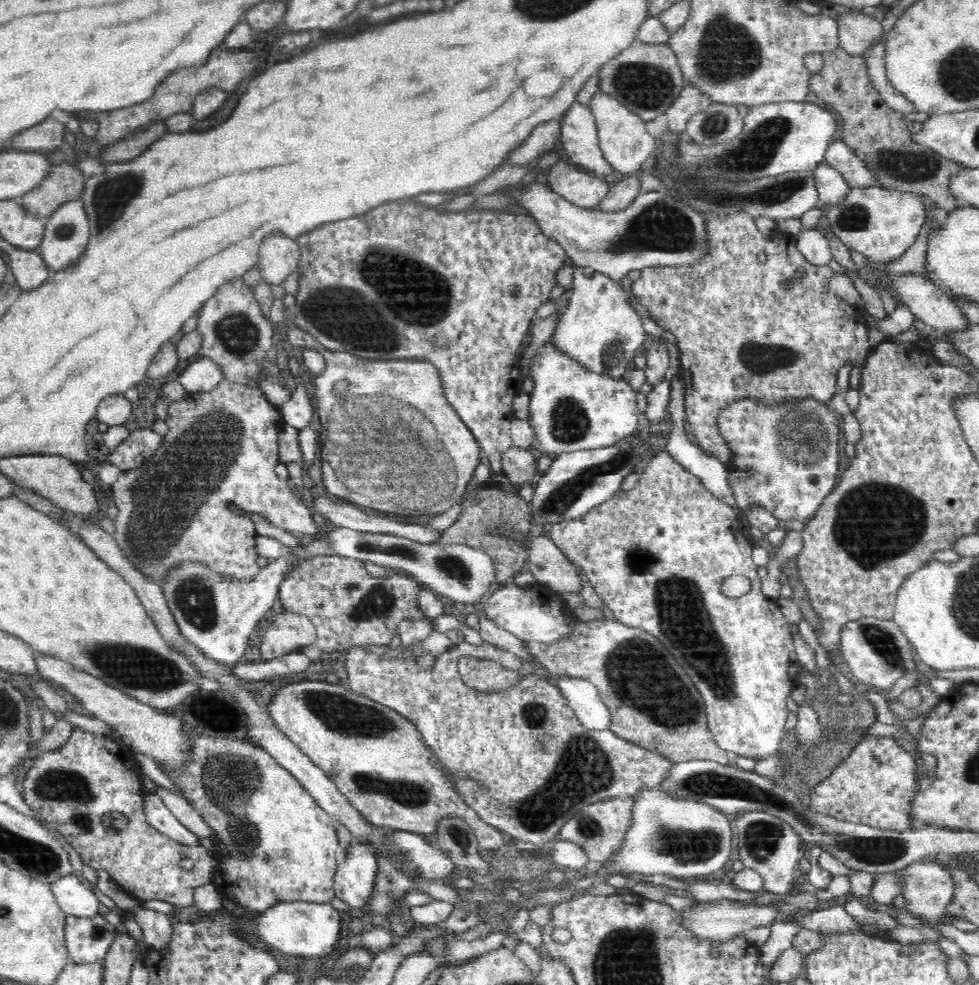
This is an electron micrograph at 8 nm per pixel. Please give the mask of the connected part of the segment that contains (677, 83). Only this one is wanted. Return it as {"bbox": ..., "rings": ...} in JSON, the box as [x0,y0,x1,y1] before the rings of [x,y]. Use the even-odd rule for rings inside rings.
{"bbox":[599,40,686,121],"rings":[[[635,40],[599,68],[599,90],[615,97],[643,121],[654,120],[680,96],[686,82],[669,43],[649,45]]]}

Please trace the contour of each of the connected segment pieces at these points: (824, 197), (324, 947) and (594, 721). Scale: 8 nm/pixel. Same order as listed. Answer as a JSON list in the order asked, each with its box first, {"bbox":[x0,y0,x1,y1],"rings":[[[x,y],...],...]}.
[{"bbox":[814,160,851,206],"rings":[[[822,160],[814,170],[816,188],[819,192],[819,206],[828,206],[828,204],[841,204],[846,200],[851,186],[848,181],[831,166],[827,166]]]},{"bbox":[244,901,342,960],"rings":[[[308,901],[276,904],[259,916],[254,928],[252,923],[244,926],[244,931],[248,931],[248,934],[256,938],[258,944],[273,953],[290,954],[290,960],[296,960],[299,956],[306,958],[332,956],[340,940],[340,930],[342,930],[342,920],[338,910],[331,903]]]},{"bbox":[550,676,610,730],"rings":[[[556,676],[558,680],[550,682],[558,685],[568,705],[576,713],[579,721],[590,730],[606,730],[610,725],[610,709],[602,702],[597,688],[587,680],[568,679],[567,676]]]}]

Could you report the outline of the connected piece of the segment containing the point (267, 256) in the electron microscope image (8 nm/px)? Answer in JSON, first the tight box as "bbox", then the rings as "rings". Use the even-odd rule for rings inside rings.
{"bbox":[256,232,301,285],"rings":[[[274,232],[259,244],[256,268],[268,284],[280,285],[298,269],[301,250],[296,240]]]}

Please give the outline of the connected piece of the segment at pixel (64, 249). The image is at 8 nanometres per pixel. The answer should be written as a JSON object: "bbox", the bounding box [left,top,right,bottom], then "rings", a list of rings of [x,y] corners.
{"bbox":[38,199,90,272],"rings":[[[72,199],[61,204],[45,221],[44,238],[38,247],[44,262],[52,272],[64,270],[76,262],[88,246],[90,227],[81,199]]]}

